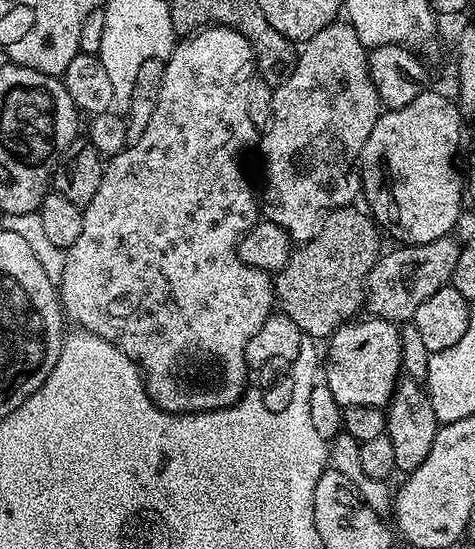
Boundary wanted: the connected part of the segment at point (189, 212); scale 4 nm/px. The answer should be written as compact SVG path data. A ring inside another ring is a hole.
M211 26L179 39L163 68L166 69L163 70L162 80L160 79L158 84L158 98L150 110L144 135L140 137L140 142L127 144L121 152L105 161L100 187L96 190L92 202L82 208L84 230L80 233L80 238L76 238L76 242L72 242L72 246L65 249L64 270L62 277L56 281L56 287L65 319L69 323L71 320L74 326L83 332L91 332L104 338L104 342L112 342L112 346L130 357L141 368L146 392L156 406L166 412L211 412L232 407L236 401L242 399L242 393L247 391L248 338L252 338L252 334L256 334L256 330L264 326L276 304L271 273L250 268L238 256L239 240L260 220L260 204L257 199L254 201L254 192L242 173L241 160L241 156L249 150L250 143L253 140L255 143L256 140L254 123L252 118L248 118L248 90L251 80L256 76L256 61L252 46L240 33L231 28Z

